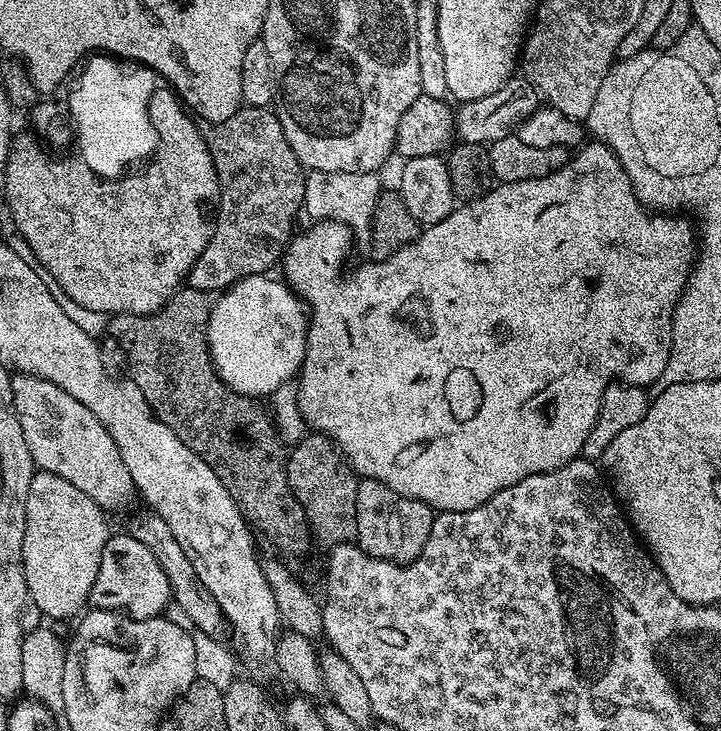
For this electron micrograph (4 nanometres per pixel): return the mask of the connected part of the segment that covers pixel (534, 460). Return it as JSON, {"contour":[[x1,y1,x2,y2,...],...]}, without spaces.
{"contour":[[599,142,591,143,585,143,576,153,581,152,577,156,575,153,568,159,566,166,554,170,554,174,546,174,542,178,530,178,526,182,497,183,486,195,478,197,477,200,461,203,453,208,449,216,442,218,442,222,427,225,415,241,404,248,398,249,392,257,386,258,385,261,365,262,366,264,362,265,361,268,354,269,349,276,343,276,340,271,343,270,344,263,348,260,348,251,351,250,352,244,354,245,354,233,341,220,318,220,309,223,309,228,301,236,296,234,289,239,282,257,282,268,284,264,282,276,288,287,310,309,306,350,304,351,304,360,300,364,298,387,296,389,298,406,304,415,305,425,313,433,329,436,336,443,336,447,344,455,344,459,348,461,349,466,351,466,357,477,366,480,378,480,386,486,390,486,390,490,394,490,406,498,418,498,430,505,433,510,439,510,440,512,474,510,474,506,482,506,482,502,486,502,494,494,498,494,498,490,506,490,506,486,514,486,518,482,522,482,522,478,530,478,534,474,542,474,543,472,553,472,577,459,580,456,582,446,586,442,586,434,590,434,590,430,598,418,602,394,606,391,609,384,623,382,649,386,648,384,655,385,659,381,662,370,666,368,666,362,670,358,670,350,672,349,672,315,676,309,676,303,680,301,680,296,684,292,688,275,691,274,692,265,698,255,698,236,694,231,693,221,687,215,653,214,649,209,645,208,634,194,630,178,626,174,626,170,622,170,622,162,618,162,614,150,610,150,605,144]]}

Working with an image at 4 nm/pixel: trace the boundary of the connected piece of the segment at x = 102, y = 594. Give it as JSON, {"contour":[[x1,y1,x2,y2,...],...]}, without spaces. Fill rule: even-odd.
{"contour":[[112,534,102,550,102,562,98,562,98,578,94,578,88,599,92,608,123,612,136,620,151,620,159,617,169,607,172,587,166,578,166,570,158,566,158,558,150,554,146,545,135,540,131,534]]}

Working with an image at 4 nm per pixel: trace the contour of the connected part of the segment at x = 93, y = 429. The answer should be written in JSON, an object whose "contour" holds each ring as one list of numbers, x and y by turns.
{"contour":[[13,375,12,386,18,422,22,422,26,446,30,446,39,471,66,478,66,482,78,486,86,498,105,510,120,508,134,498,136,484,130,478,130,470,126,470,126,462,122,462,119,446,78,398,70,398,62,386,37,376]]}

